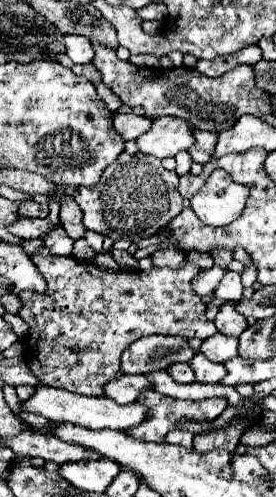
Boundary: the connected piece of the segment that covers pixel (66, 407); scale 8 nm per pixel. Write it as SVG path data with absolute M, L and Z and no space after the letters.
M39 383L35 387L35 393L29 401L25 401L21 405L25 411L37 413L47 417L49 421L61 421L61 423L73 423L73 425L81 425L85 429L131 429L139 423L143 423L149 415L149 409L141 403L129 403L129 405L119 405L109 397L83 397L65 389L55 389L55 387L47 387L43 383Z

